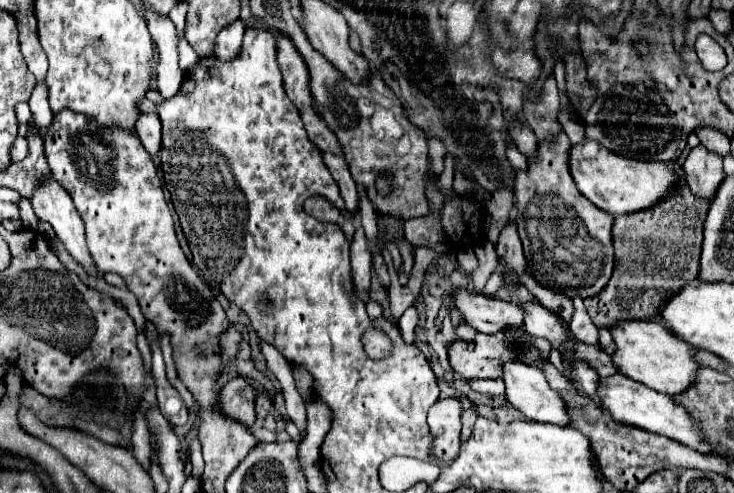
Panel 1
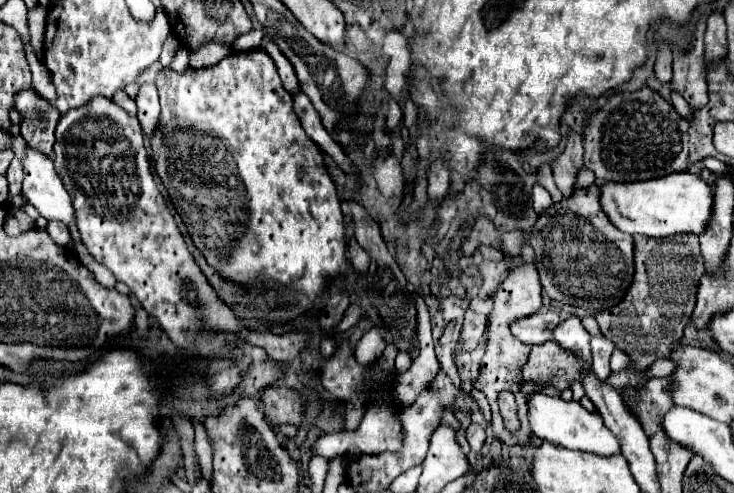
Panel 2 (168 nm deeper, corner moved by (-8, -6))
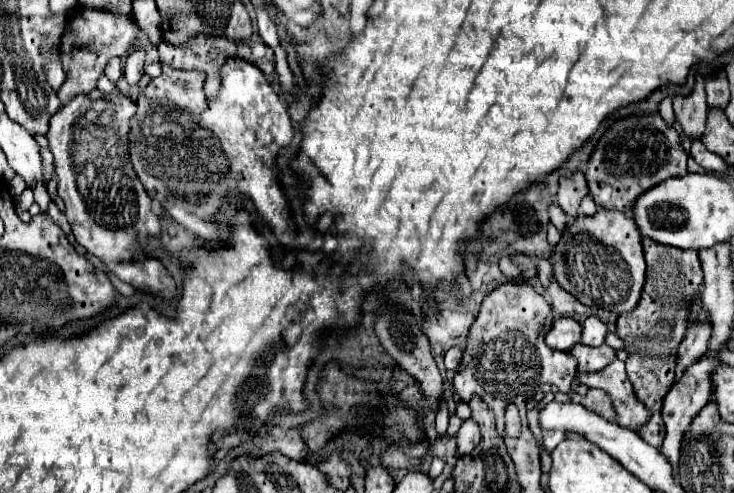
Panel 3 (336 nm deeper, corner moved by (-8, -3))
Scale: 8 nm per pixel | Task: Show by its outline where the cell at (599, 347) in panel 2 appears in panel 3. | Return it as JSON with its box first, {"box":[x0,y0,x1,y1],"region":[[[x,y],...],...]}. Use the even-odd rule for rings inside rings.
{"box":[579,359,651,431],"region":[[[615,359],[599,373],[581,375],[579,383],[585,387],[603,389],[609,395],[609,401],[611,401],[615,415],[617,415],[615,423],[619,427],[639,431],[649,421],[651,411],[647,407],[643,407],[641,401],[637,401],[633,385],[627,379],[623,361]]]}

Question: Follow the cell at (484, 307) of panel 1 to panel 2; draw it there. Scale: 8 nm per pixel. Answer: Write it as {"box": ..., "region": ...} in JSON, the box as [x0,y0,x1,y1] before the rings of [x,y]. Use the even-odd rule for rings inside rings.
{"box":[511,310,559,344],"region":[[[539,310],[535,312],[535,316],[527,316],[523,320],[515,320],[515,324],[511,324],[511,334],[515,338],[519,338],[523,344],[543,344],[551,338],[551,330],[559,324],[559,314],[553,310]]]}

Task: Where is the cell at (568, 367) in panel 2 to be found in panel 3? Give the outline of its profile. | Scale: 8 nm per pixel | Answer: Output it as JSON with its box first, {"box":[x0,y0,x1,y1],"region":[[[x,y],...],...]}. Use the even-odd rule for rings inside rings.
{"box":[569,343,617,377],"region":[[[579,343],[569,353],[573,357],[577,357],[577,361],[579,361],[579,373],[577,373],[577,377],[581,373],[593,373],[593,371],[599,371],[599,369],[607,367],[615,359],[615,355],[617,355],[617,351],[611,349],[605,343],[601,347],[587,347],[587,345]]]}

